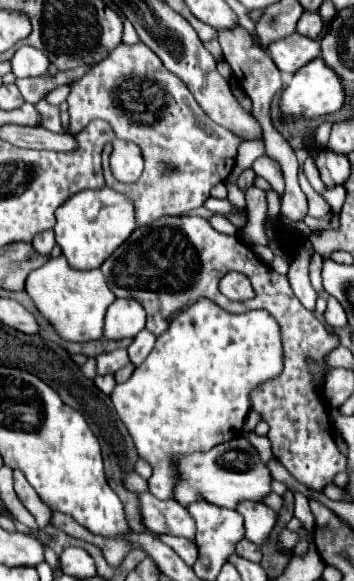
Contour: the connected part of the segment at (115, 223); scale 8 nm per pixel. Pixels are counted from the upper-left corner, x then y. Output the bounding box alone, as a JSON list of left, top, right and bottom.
[56,187,136,271]

